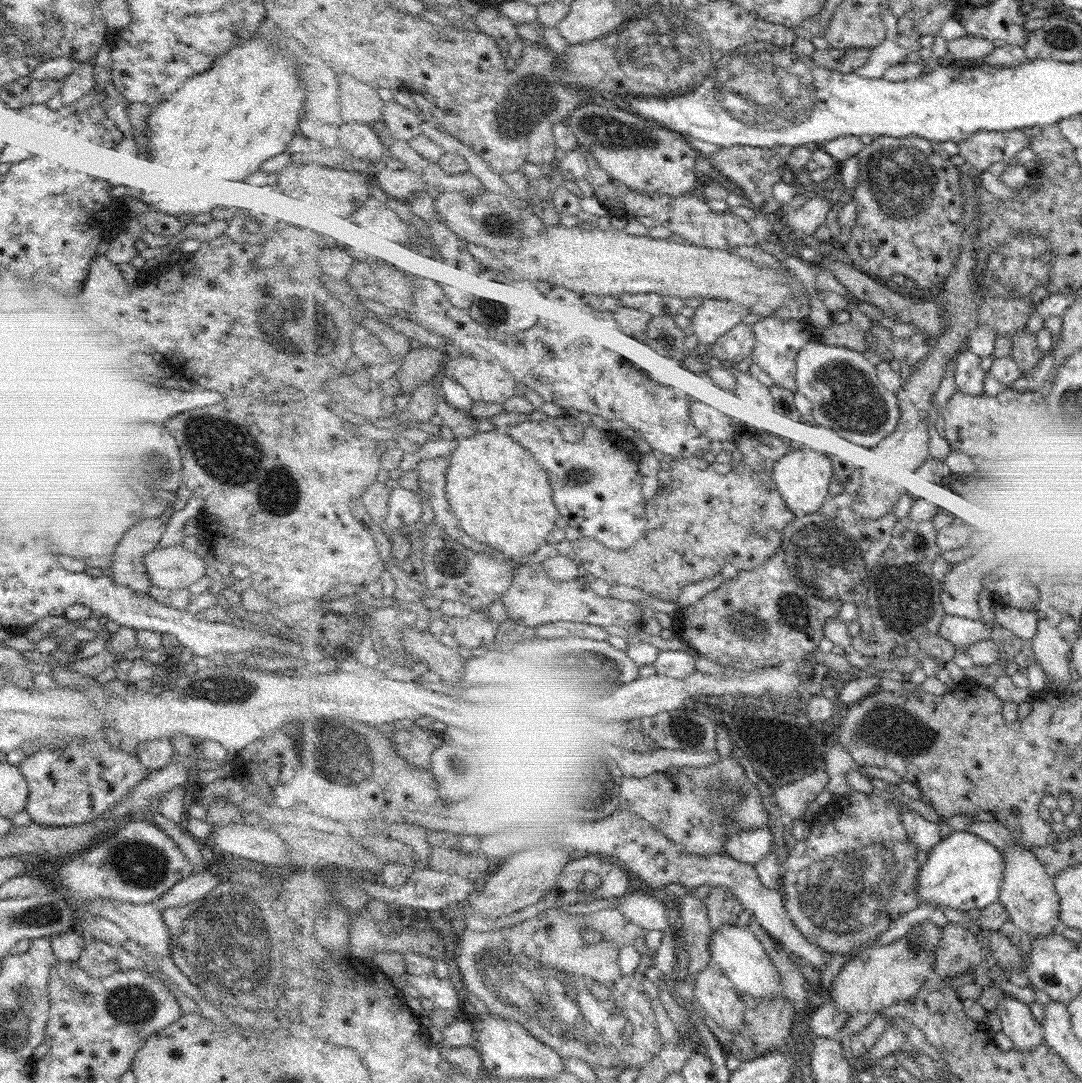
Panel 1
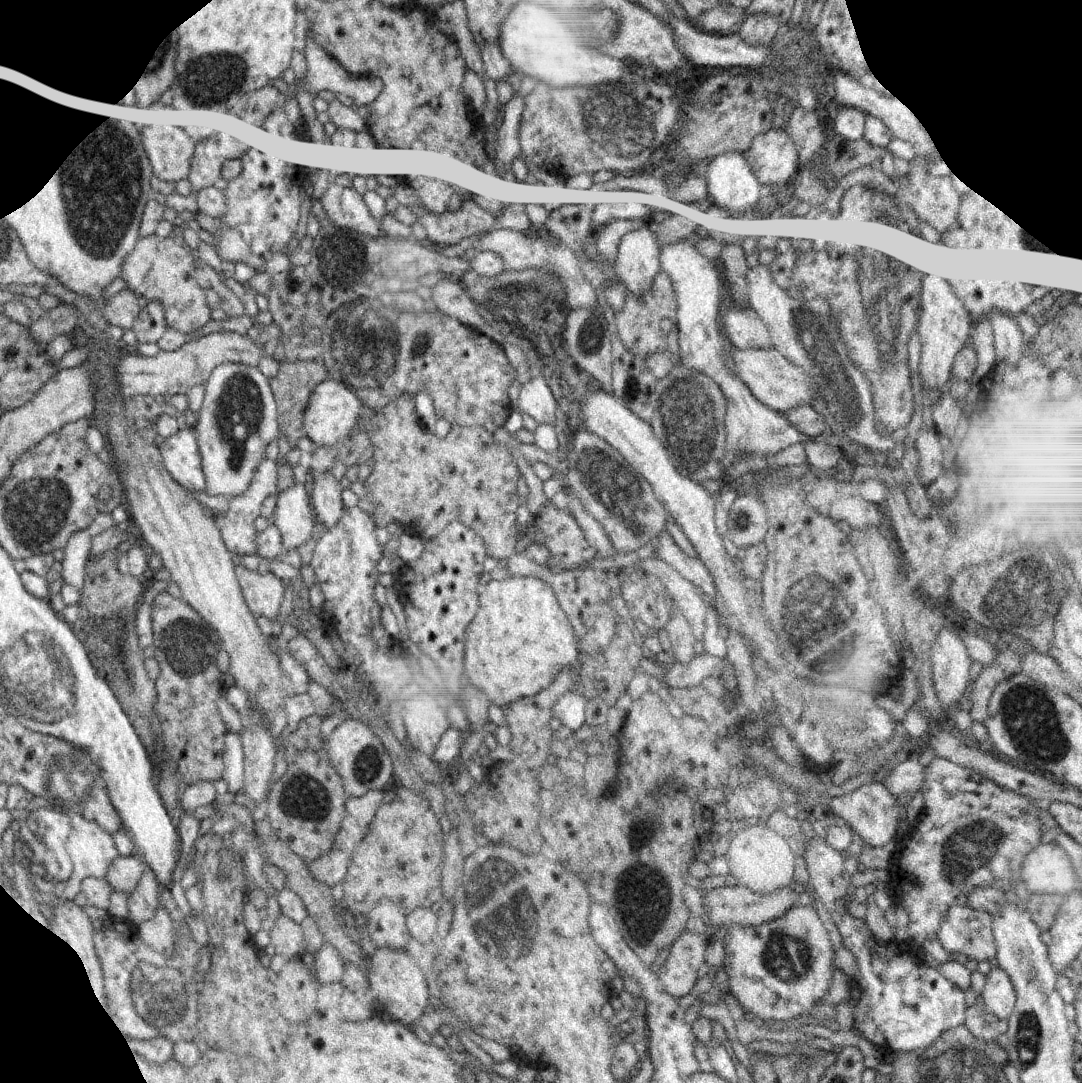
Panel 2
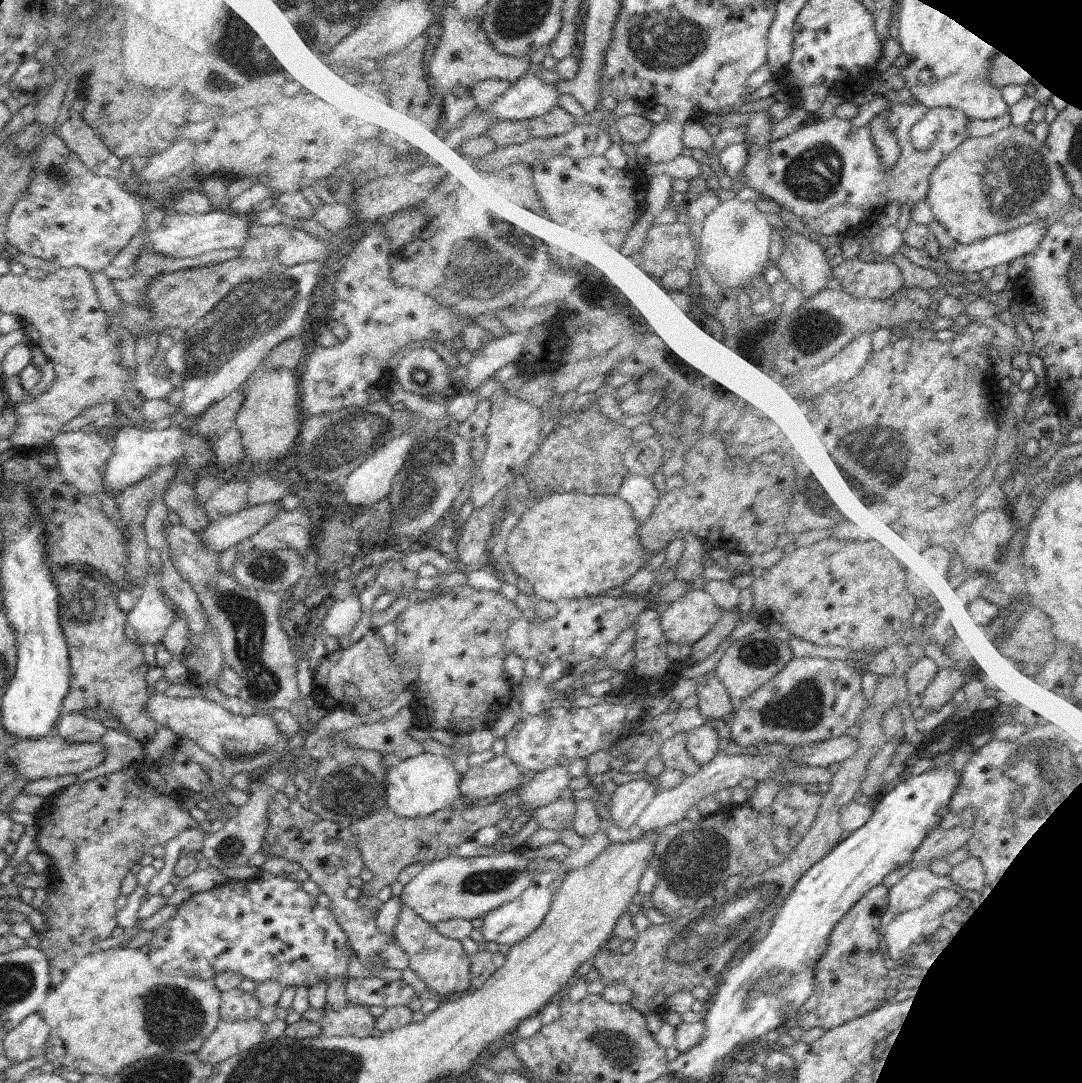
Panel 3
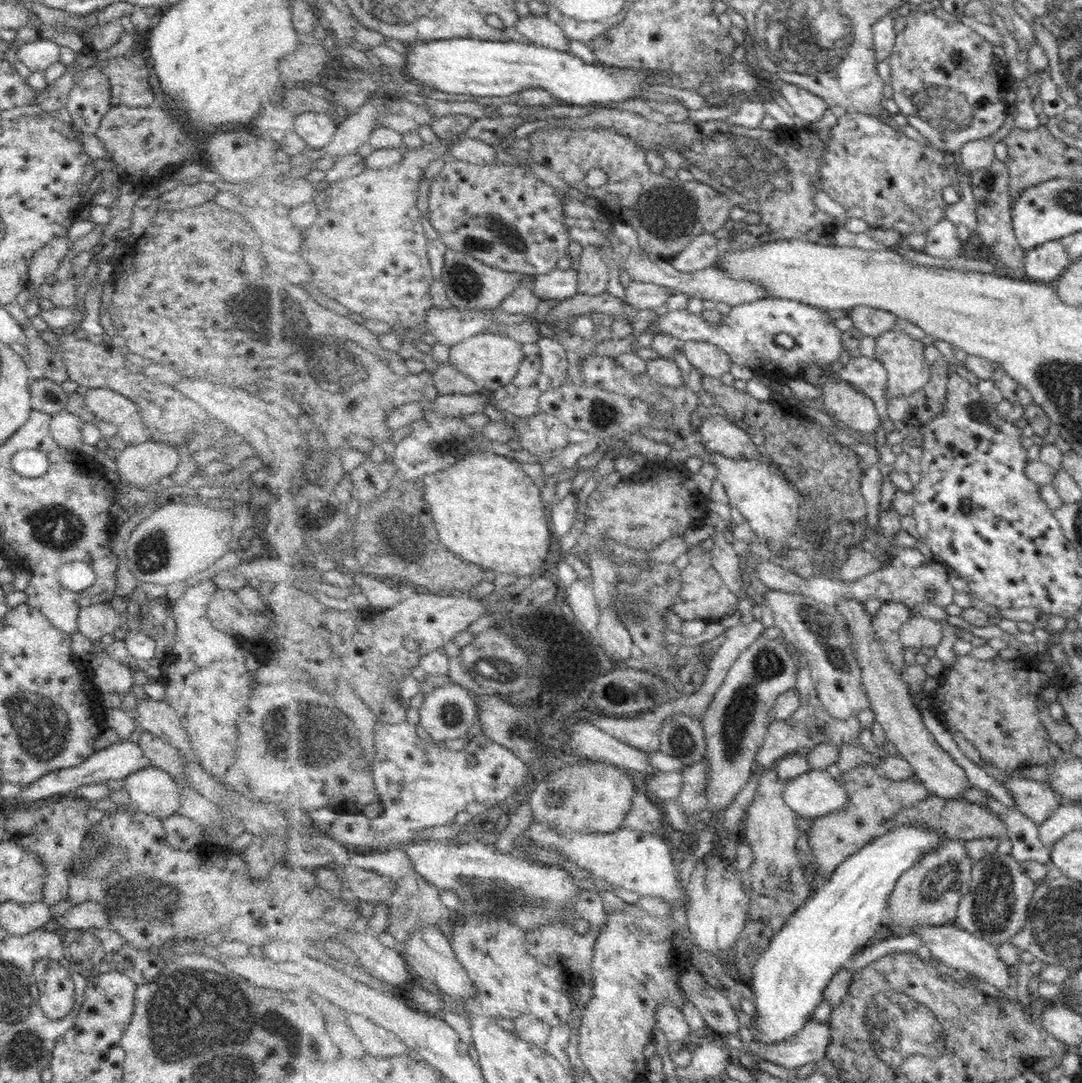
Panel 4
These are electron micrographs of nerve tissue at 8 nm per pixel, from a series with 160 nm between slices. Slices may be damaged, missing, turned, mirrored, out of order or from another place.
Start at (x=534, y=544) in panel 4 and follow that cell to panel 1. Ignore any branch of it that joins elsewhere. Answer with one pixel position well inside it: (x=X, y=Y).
(x=504, y=497)

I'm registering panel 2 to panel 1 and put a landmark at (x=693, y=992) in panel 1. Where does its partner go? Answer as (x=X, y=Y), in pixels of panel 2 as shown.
(x=794, y=172)

